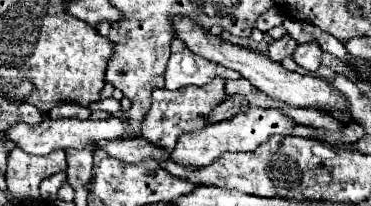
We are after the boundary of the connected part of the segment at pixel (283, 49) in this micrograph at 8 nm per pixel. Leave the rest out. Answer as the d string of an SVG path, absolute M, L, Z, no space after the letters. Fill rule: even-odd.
M286 35L286 37L278 39L278 41L272 41L270 47L266 49L266 55L268 55L270 59L274 59L274 61L280 63L282 59L290 57L296 47L298 47L298 43L294 43L294 39L290 39L290 35Z

